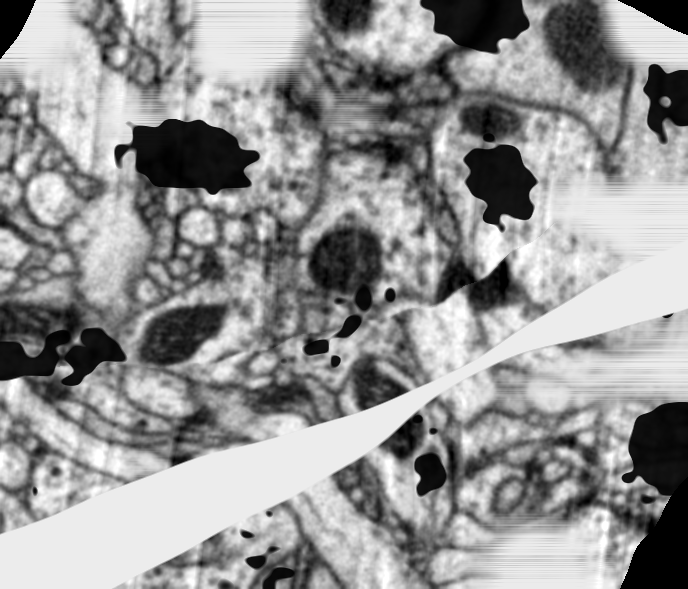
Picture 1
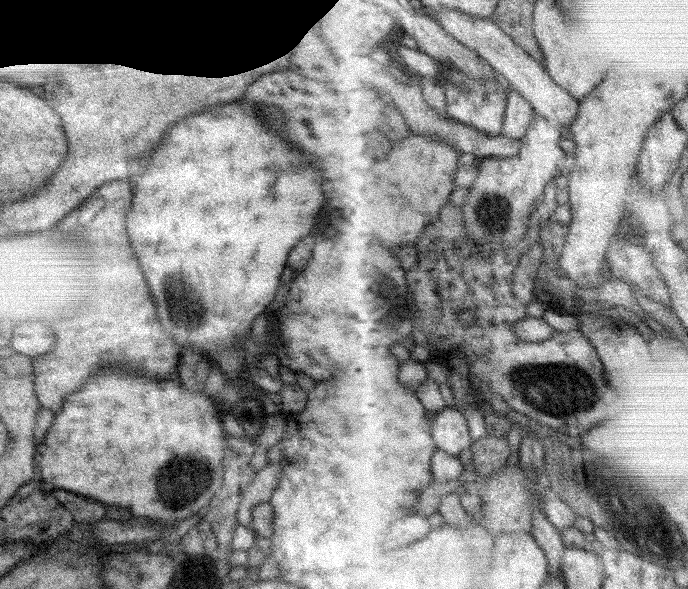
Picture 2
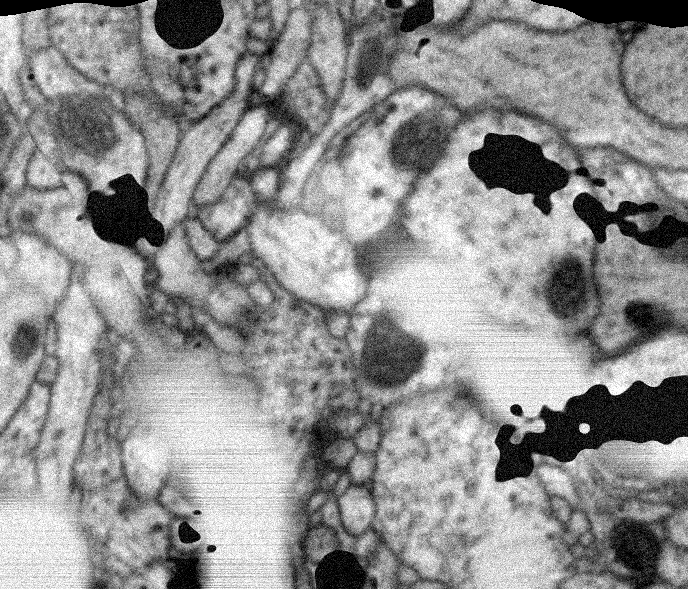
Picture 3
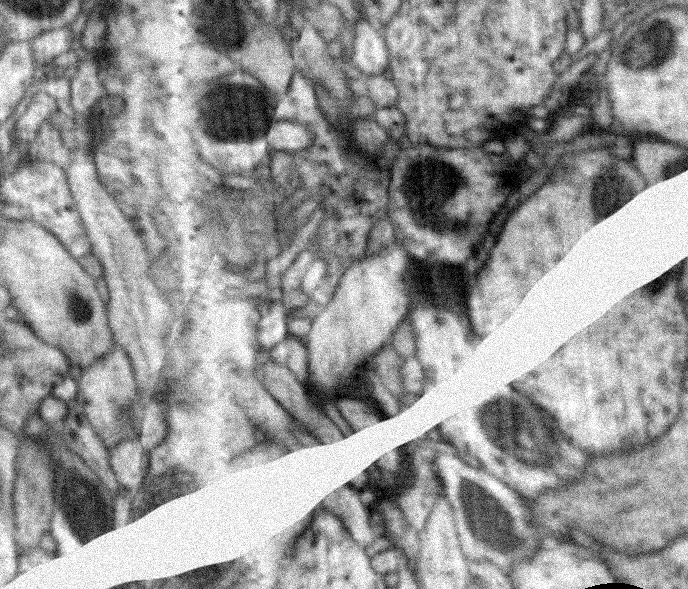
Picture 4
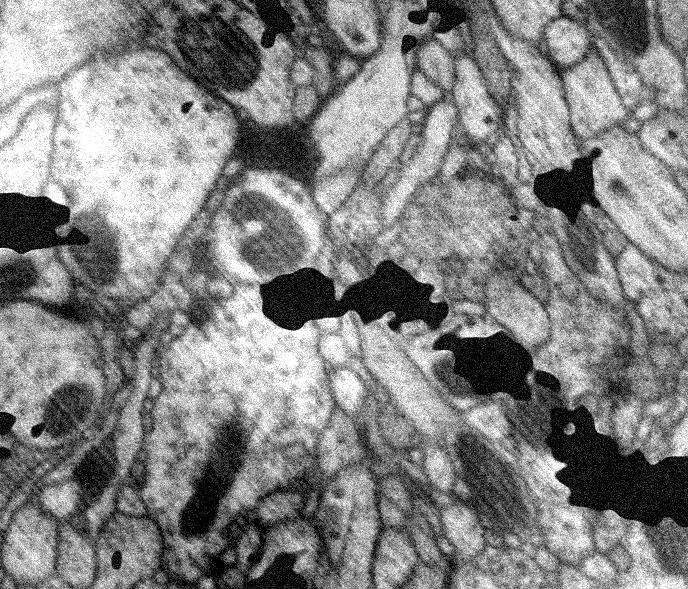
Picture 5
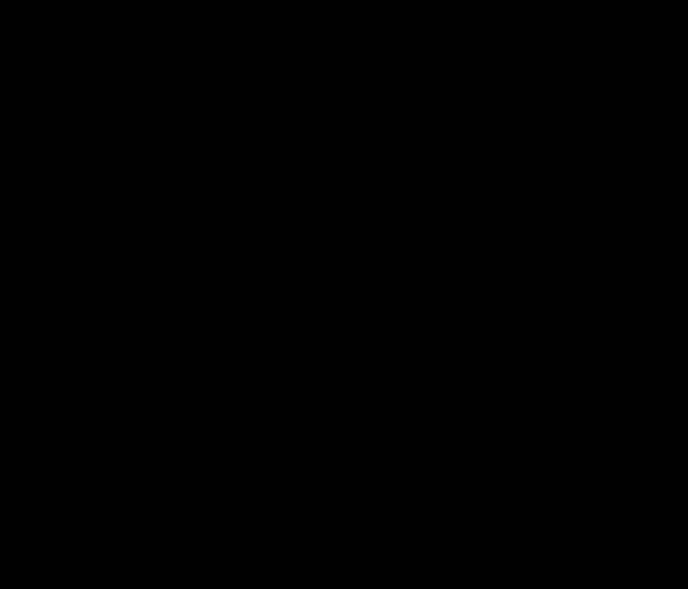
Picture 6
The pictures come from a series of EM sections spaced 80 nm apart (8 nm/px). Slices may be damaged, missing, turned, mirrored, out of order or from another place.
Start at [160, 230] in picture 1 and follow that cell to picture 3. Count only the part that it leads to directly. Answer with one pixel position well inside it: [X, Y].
[320, 546]

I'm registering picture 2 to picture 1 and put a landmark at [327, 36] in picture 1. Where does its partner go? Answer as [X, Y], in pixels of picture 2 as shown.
[230, 462]

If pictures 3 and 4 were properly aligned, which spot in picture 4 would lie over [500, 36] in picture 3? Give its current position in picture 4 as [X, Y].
[632, 540]

